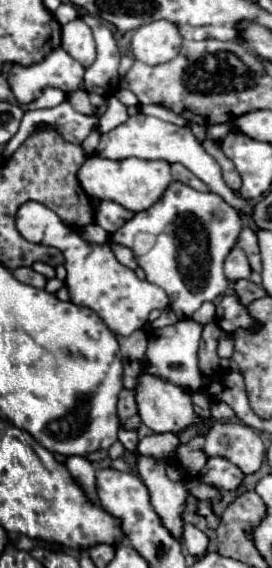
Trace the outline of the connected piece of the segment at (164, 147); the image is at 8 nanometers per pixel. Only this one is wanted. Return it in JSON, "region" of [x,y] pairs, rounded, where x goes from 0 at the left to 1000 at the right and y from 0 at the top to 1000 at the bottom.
{"region":[[[504,199],[489,206],[474,206],[452,220],[423,224],[415,231],[401,234],[379,234],[371,238],[371,252],[364,259],[349,262],[342,269],[349,276],[371,276],[371,280],[408,280],[408,283],[452,283],[452,280],[474,280],[489,273],[504,273],[511,280],[599,280],[614,287],[665,287],[680,290],[710,308],[724,308],[761,329],[768,336],[813,343],[842,361],[857,361],[864,368],[893,371],[893,375],[923,375],[923,364],[908,361],[901,350],[886,350],[879,343],[864,343],[835,322],[820,319],[813,312],[813,294],[805,287],[746,262],[739,248],[710,238],[710,231],[680,220],[680,224],[658,224],[658,220],[636,220],[636,217],[614,217],[614,213],[592,213],[577,206],[548,206],[548,202],[526,202],[526,199]]]}

